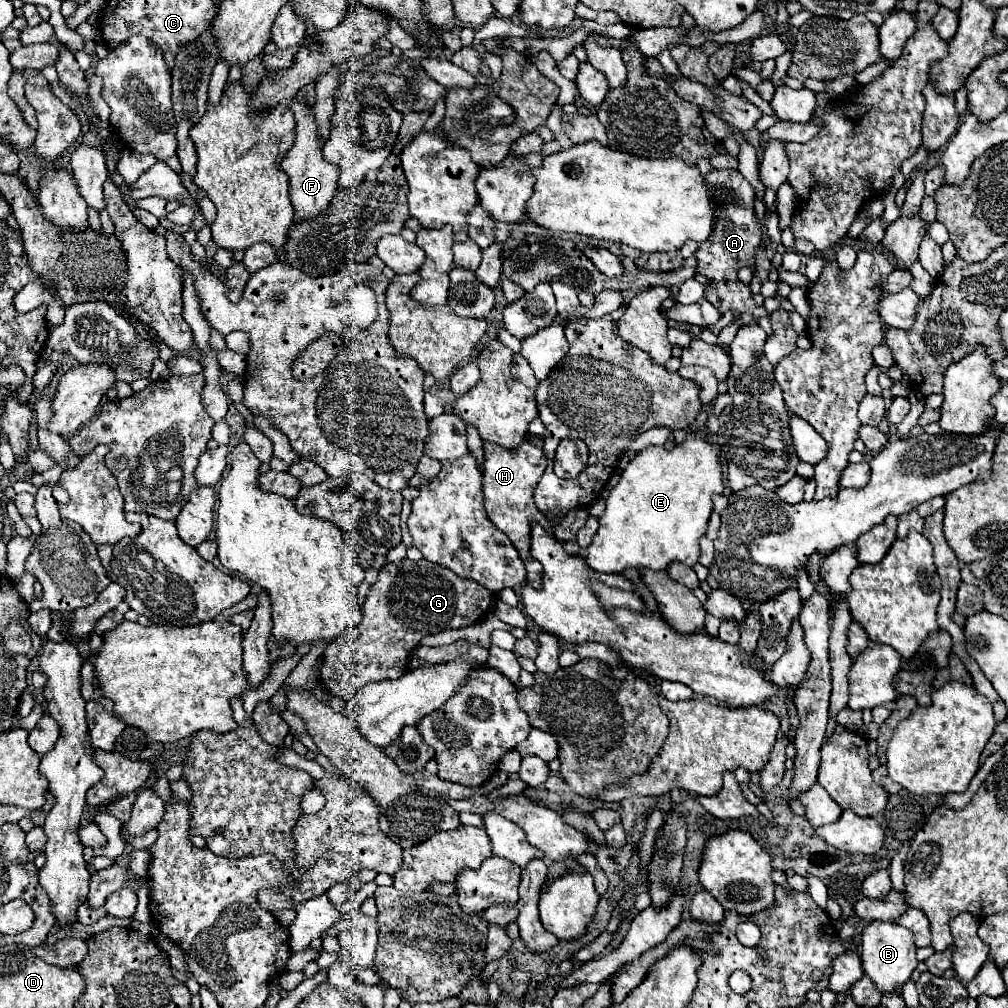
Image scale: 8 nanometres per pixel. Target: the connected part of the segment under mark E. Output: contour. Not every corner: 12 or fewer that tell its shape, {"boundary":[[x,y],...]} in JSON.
{"boundary":[[649,445],[611,489],[585,561],[693,565],[723,493],[719,447]]}

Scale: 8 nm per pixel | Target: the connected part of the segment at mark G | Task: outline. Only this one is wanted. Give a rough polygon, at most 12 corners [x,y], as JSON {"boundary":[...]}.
{"boundary":[[381,567],[363,621],[325,649],[343,701],[397,679],[423,637],[477,623],[497,595],[437,567]]}

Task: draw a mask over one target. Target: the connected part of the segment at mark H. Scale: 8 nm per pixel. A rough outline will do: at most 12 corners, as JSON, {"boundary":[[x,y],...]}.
{"boundary":[[525,437],[511,449],[485,441],[485,511],[527,569],[531,521],[553,533],[533,503],[547,459]]}

